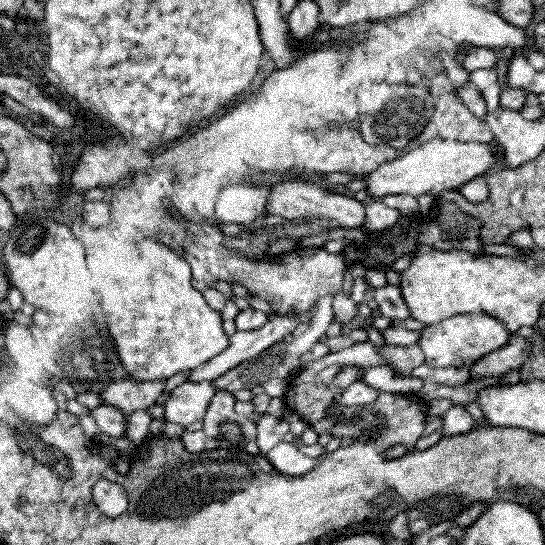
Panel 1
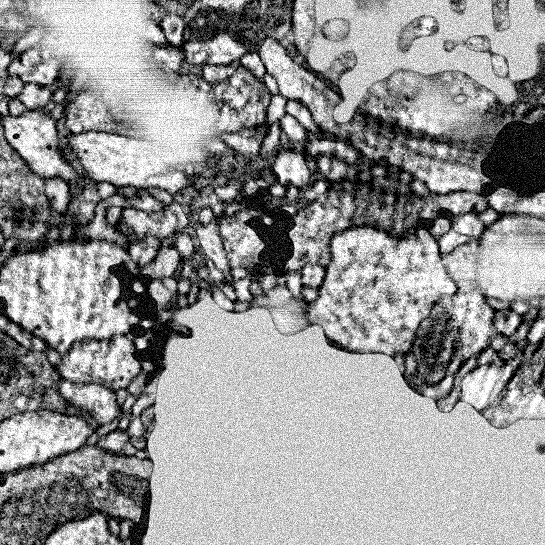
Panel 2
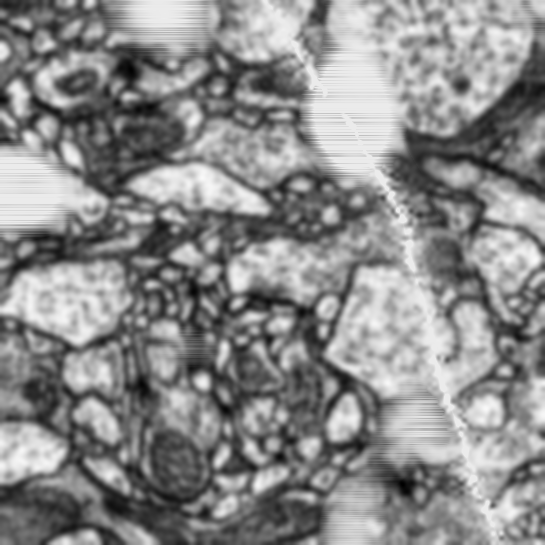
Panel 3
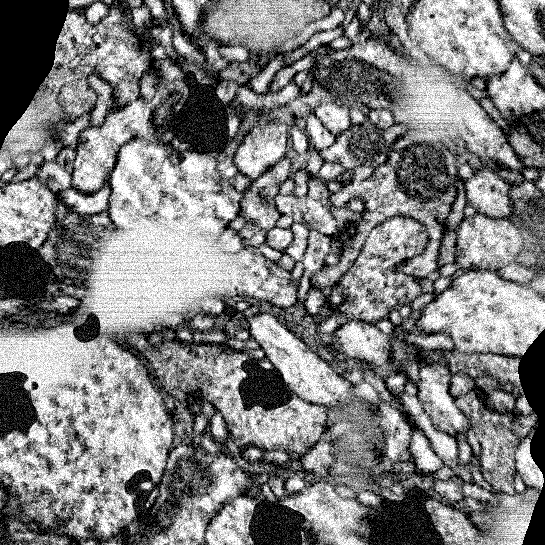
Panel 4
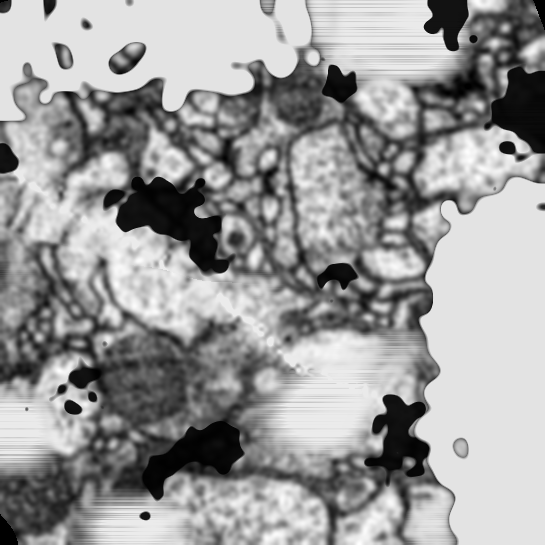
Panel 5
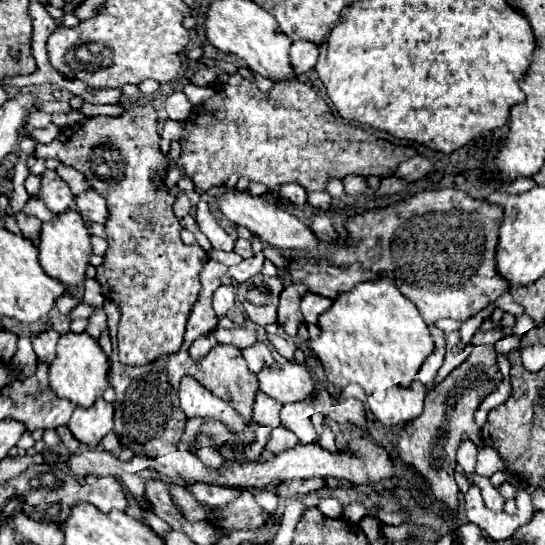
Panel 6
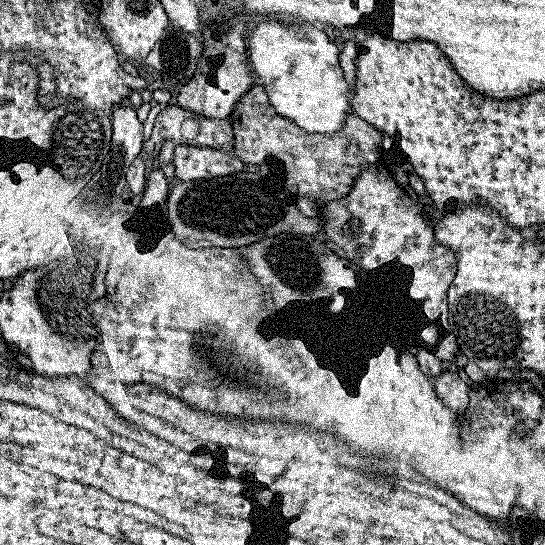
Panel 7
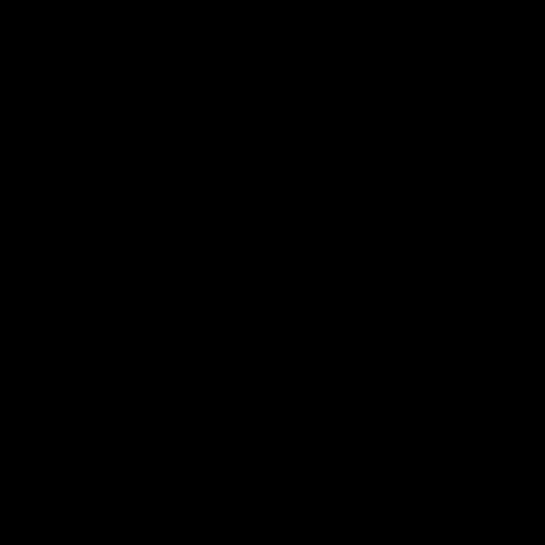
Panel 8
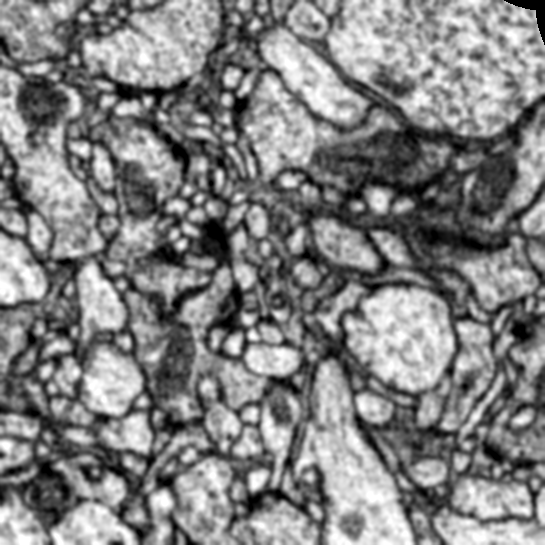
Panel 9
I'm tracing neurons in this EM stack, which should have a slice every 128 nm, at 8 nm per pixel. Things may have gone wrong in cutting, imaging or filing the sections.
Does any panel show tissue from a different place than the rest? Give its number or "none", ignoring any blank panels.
7

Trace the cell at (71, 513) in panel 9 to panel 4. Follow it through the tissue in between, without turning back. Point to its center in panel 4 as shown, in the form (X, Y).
(456, 24)

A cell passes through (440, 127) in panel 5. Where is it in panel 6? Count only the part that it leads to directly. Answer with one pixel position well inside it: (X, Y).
(45, 346)

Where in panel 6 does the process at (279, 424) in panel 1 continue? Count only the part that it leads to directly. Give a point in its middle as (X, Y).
(282, 439)

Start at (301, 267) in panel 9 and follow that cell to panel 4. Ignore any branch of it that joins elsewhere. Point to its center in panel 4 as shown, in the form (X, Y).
(261, 213)

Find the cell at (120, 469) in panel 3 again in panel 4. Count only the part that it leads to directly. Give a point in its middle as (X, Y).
(483, 137)

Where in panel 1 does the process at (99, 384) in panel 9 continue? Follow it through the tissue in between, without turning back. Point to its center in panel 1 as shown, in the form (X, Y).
(460, 341)

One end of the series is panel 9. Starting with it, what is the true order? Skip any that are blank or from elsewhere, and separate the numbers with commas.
9, 6, 5, 4, 3, 2, 1

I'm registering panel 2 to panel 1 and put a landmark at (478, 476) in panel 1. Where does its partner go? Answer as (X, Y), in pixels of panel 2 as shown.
(93, 491)

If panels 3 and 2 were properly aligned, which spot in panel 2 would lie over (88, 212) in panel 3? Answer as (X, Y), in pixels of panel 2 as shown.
(72, 187)

